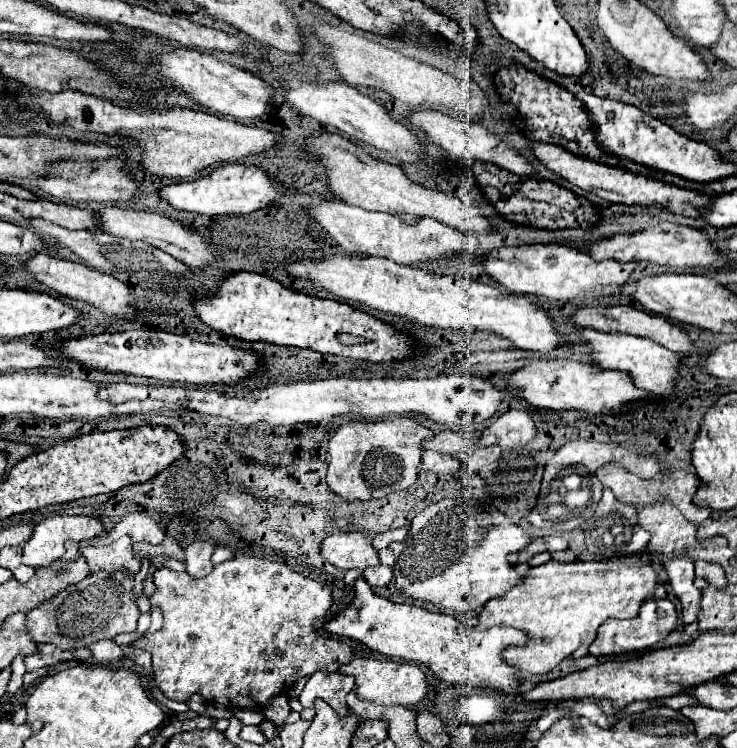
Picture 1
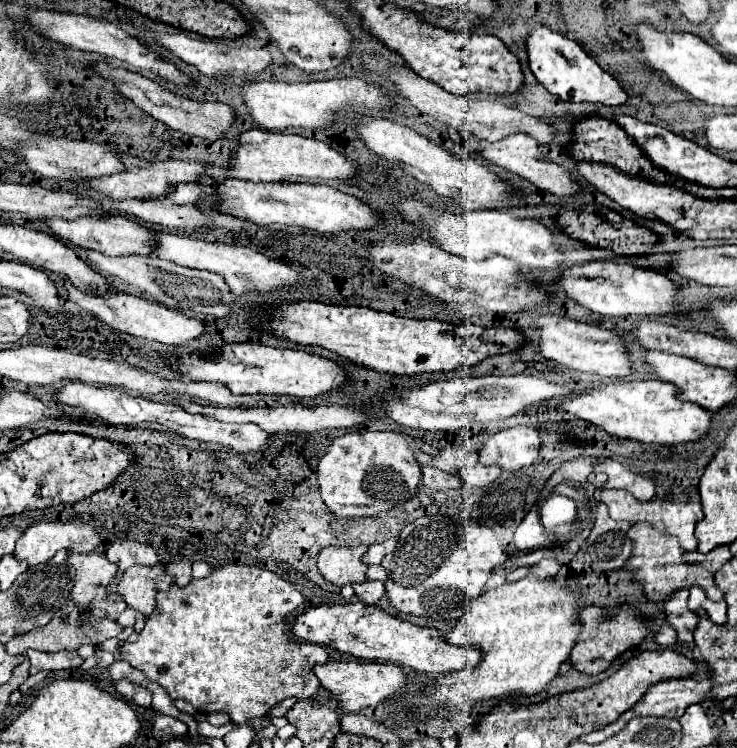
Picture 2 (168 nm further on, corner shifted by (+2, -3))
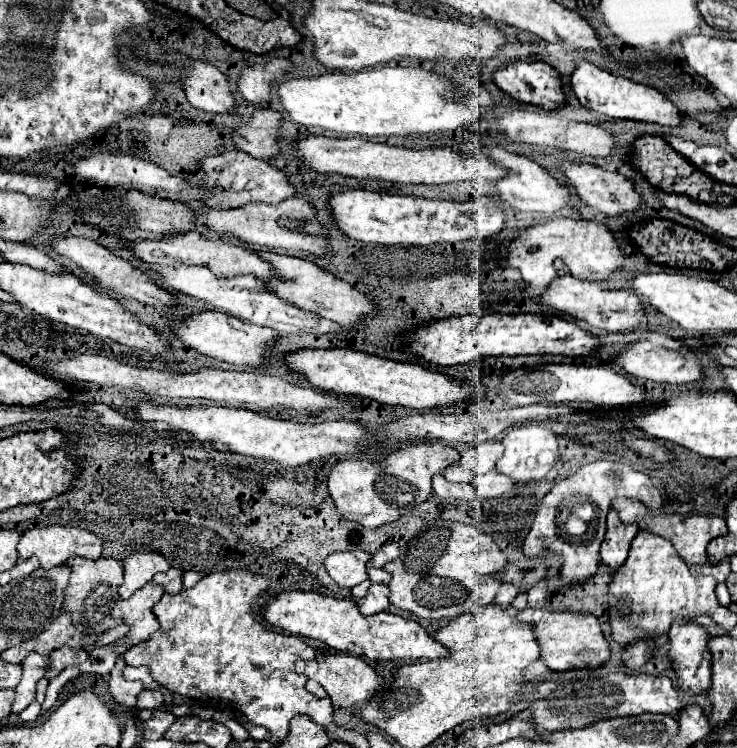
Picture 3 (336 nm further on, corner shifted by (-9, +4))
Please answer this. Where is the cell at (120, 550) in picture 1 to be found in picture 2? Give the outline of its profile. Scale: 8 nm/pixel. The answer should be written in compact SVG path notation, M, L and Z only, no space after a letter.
M73 552L69 554L69 564L75 568L75 586L71 598L81 606L85 616L95 618L107 612L111 618L117 618L125 610L121 596L107 598L107 584L117 574L117 564L107 560L101 552Z

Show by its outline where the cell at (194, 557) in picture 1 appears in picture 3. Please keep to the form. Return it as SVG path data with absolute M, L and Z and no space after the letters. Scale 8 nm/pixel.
M168 569L166 573L158 573L152 583L158 583L164 587L164 593L178 593L182 591L182 571L180 569Z

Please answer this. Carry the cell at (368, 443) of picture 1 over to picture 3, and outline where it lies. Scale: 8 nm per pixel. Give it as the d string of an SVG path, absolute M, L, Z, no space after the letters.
M406 443L378 461L340 461L328 477L328 491L342 517L368 529L382 527L428 501L432 477L458 463L456 449L440 443Z

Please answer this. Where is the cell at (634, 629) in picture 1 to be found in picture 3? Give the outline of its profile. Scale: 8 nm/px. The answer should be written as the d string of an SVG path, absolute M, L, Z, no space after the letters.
M544 607L524 609L516 615L516 621L524 621L534 625L536 641L540 645L540 659L552 671L568 671L568 669L596 669L610 657L608 641L600 629L600 623L592 615L578 613L550 613Z

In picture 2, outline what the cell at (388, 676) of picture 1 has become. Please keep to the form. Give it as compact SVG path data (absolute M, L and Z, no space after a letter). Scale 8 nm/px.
M329 662L323 666L313 666L313 672L321 680L321 686L335 694L341 712L359 712L363 708L377 706L393 696L399 696L399 690L407 684L407 674L395 664L381 662Z

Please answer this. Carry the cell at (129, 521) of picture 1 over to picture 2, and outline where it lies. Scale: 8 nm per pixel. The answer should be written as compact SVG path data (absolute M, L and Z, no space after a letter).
M117 540L109 546L107 558L119 564L119 576L133 564L153 566L157 562L157 552L149 544L141 544L137 540Z

